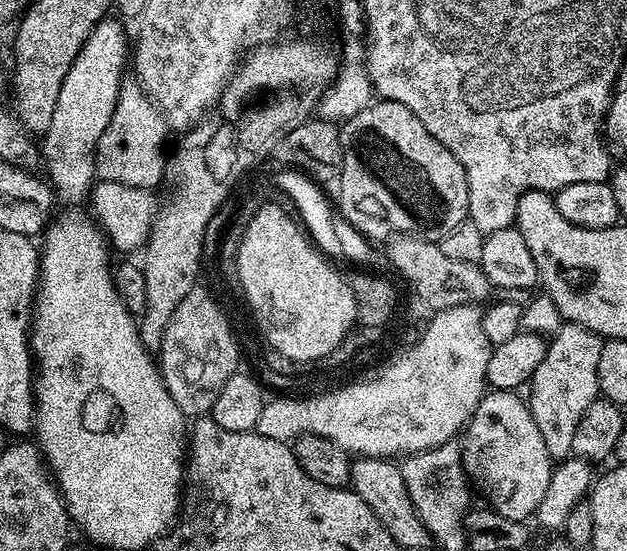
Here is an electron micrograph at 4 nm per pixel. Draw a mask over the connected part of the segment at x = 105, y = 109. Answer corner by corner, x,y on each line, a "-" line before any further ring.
105,18
94,26
90,38
82,46
78,58
70,66
66,74
66,82
62,82
62,90
58,90
58,106
54,106
54,118
50,118
50,126
42,136
42,164
48,167
47,179
51,187
58,193
58,200
64,204
80,204
89,199
94,187
96,174
96,147
106,130
110,126
110,118
116,109
120,97
120,89
125,83
124,63
130,60
130,36
124,33
119,19

